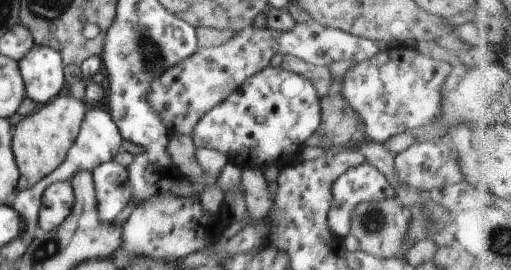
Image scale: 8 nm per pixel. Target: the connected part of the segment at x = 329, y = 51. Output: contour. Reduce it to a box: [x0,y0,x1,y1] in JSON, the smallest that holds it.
[147,20,379,138]

